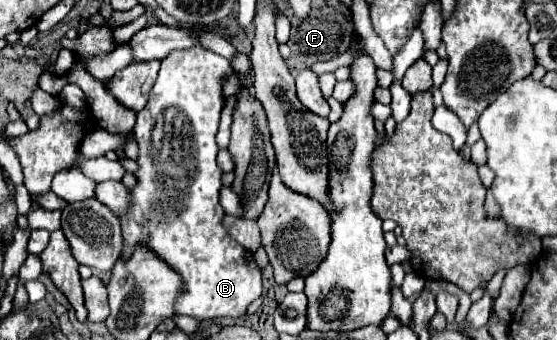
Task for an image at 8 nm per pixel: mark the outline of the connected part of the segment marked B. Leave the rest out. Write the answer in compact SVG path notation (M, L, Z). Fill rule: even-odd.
M201 46L189 50L173 50L169 58L161 60L161 70L157 82L151 90L147 106L137 114L135 140L139 144L139 170L137 188L133 190L133 206L125 218L121 218L123 228L123 256L129 256L137 242L147 242L151 250L173 266L185 280L185 294L175 302L175 314L193 316L197 320L217 318L217 316L243 316L251 302L261 296L261 274L247 268L245 250L241 244L229 238L227 230L221 226L221 216L225 214L219 204L221 188L221 168L215 162L217 156L217 126L219 114L223 110L223 86L235 74L229 60L213 54Z

